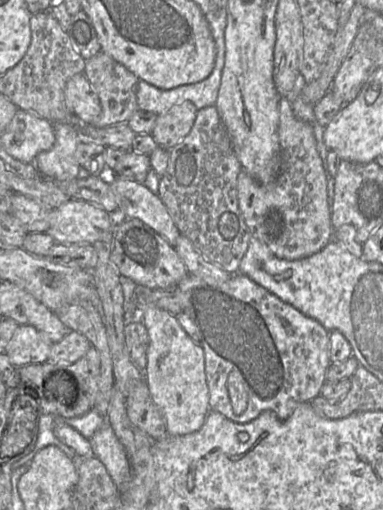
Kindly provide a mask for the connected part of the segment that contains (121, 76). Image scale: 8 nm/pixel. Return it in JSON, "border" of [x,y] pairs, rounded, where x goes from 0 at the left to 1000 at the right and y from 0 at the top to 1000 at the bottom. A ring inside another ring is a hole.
{"border":[[[264,102],[240,112],[227,120],[217,143],[251,178],[266,212],[258,229],[240,243],[217,243],[219,247],[274,251],[324,243],[363,216],[355,188],[363,153],[290,110]]]}

